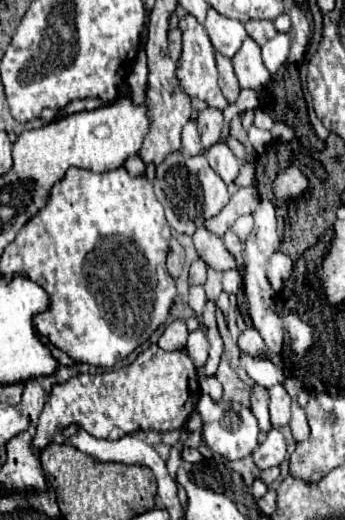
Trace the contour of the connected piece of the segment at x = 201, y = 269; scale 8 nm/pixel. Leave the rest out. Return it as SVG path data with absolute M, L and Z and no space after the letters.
M196 259L188 271L188 283L190 285L204 285L204 281L206 281L206 263L202 259Z

